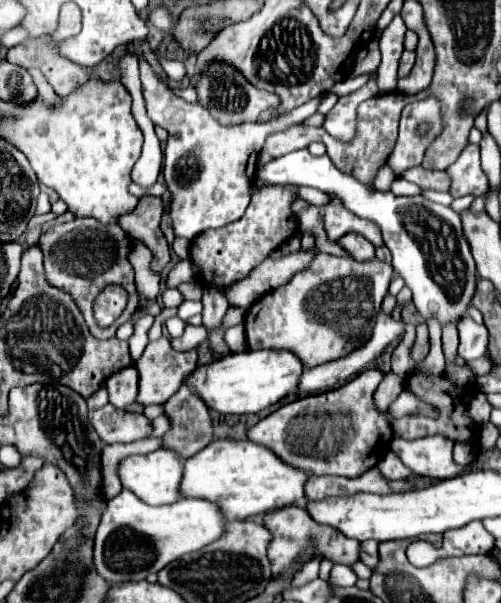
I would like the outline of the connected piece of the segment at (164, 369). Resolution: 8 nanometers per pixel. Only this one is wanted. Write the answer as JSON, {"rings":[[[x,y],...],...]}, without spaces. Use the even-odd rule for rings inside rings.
{"rings":[[[160,337],[156,341],[150,341],[142,353],[142,357],[136,361],[136,369],[138,369],[138,397],[136,401],[140,405],[164,405],[178,389],[180,383],[184,381],[184,377],[198,365],[198,355],[196,351],[174,351],[170,345],[168,337]]]}

